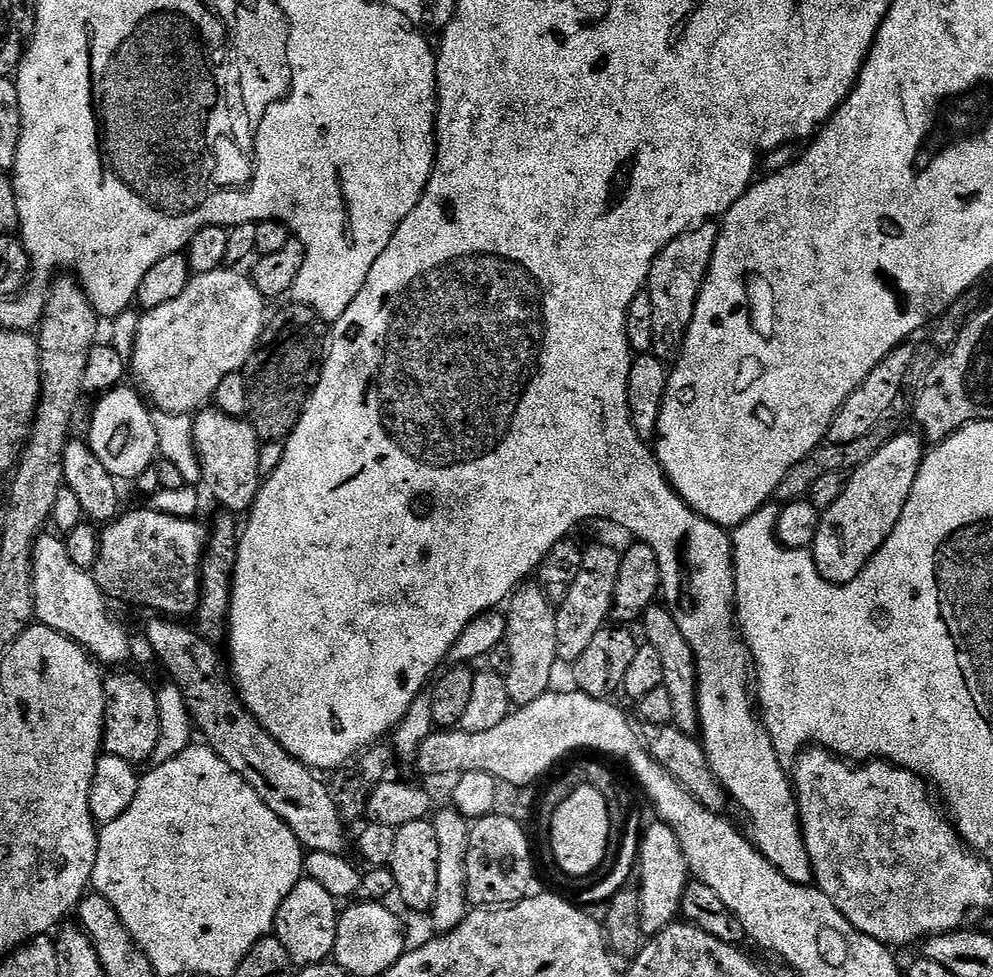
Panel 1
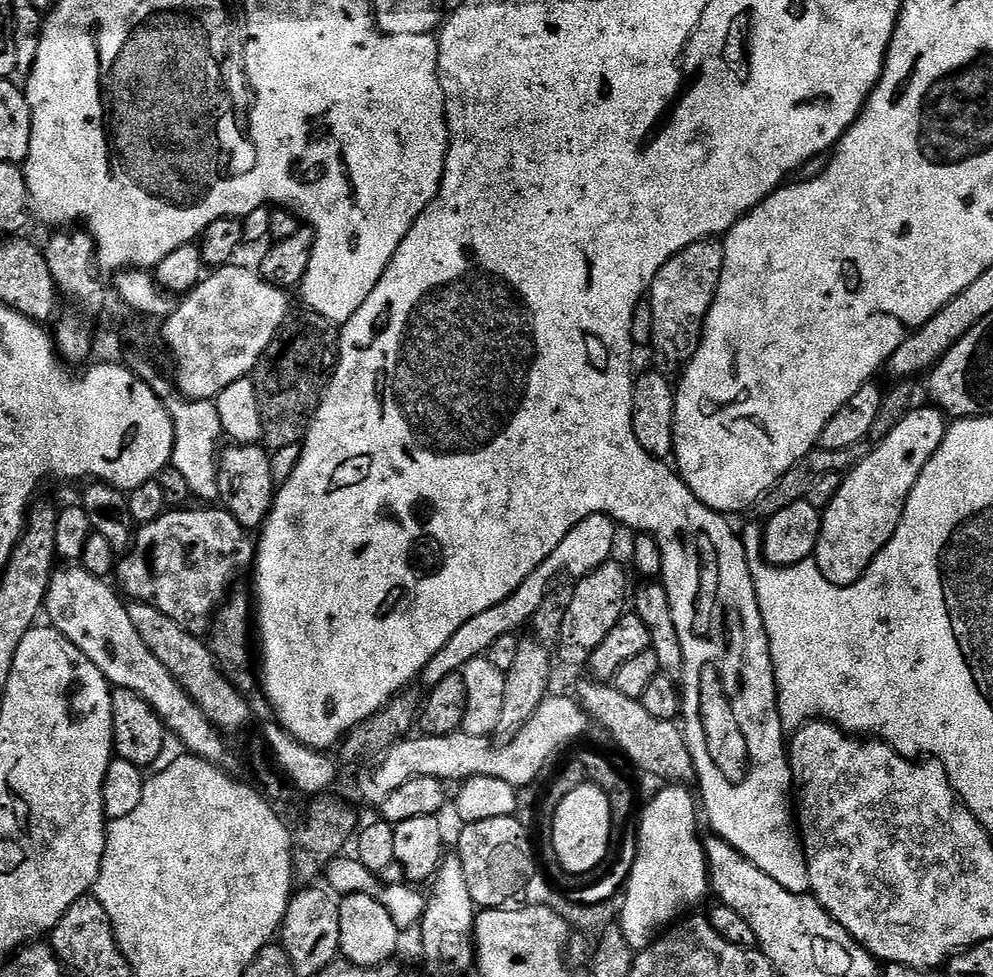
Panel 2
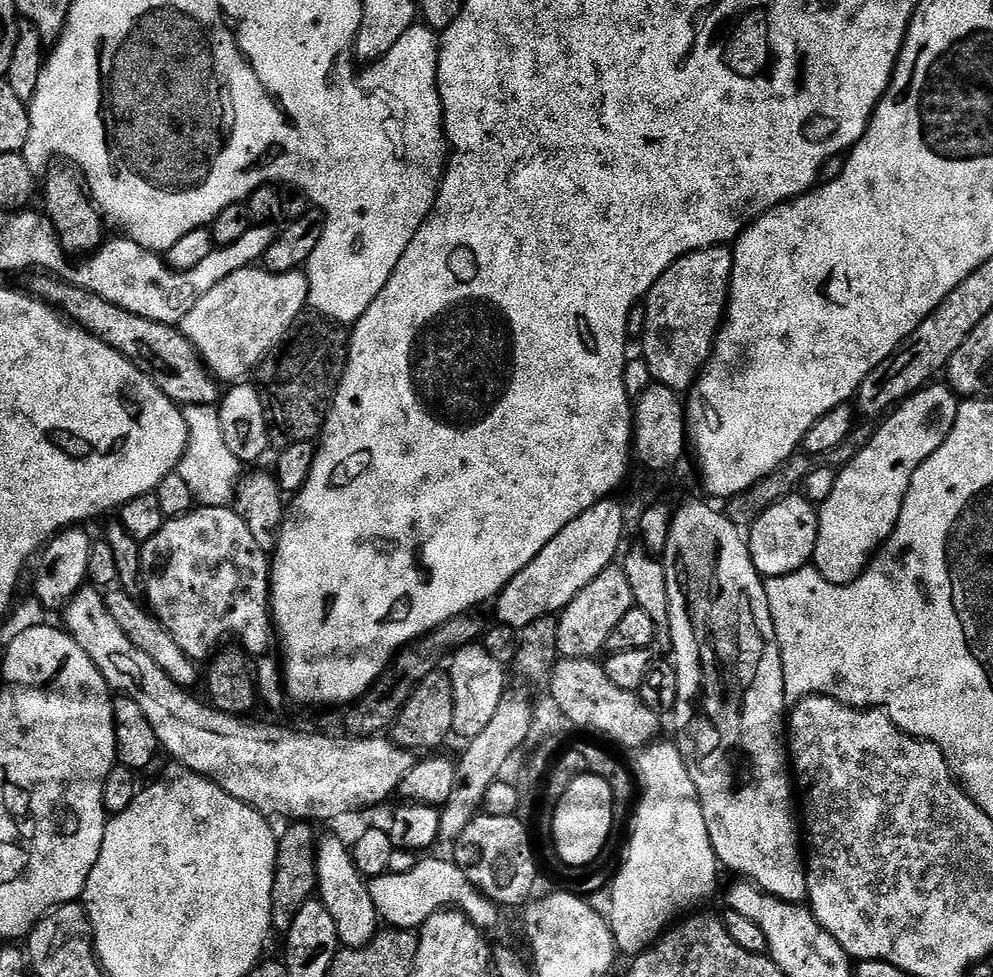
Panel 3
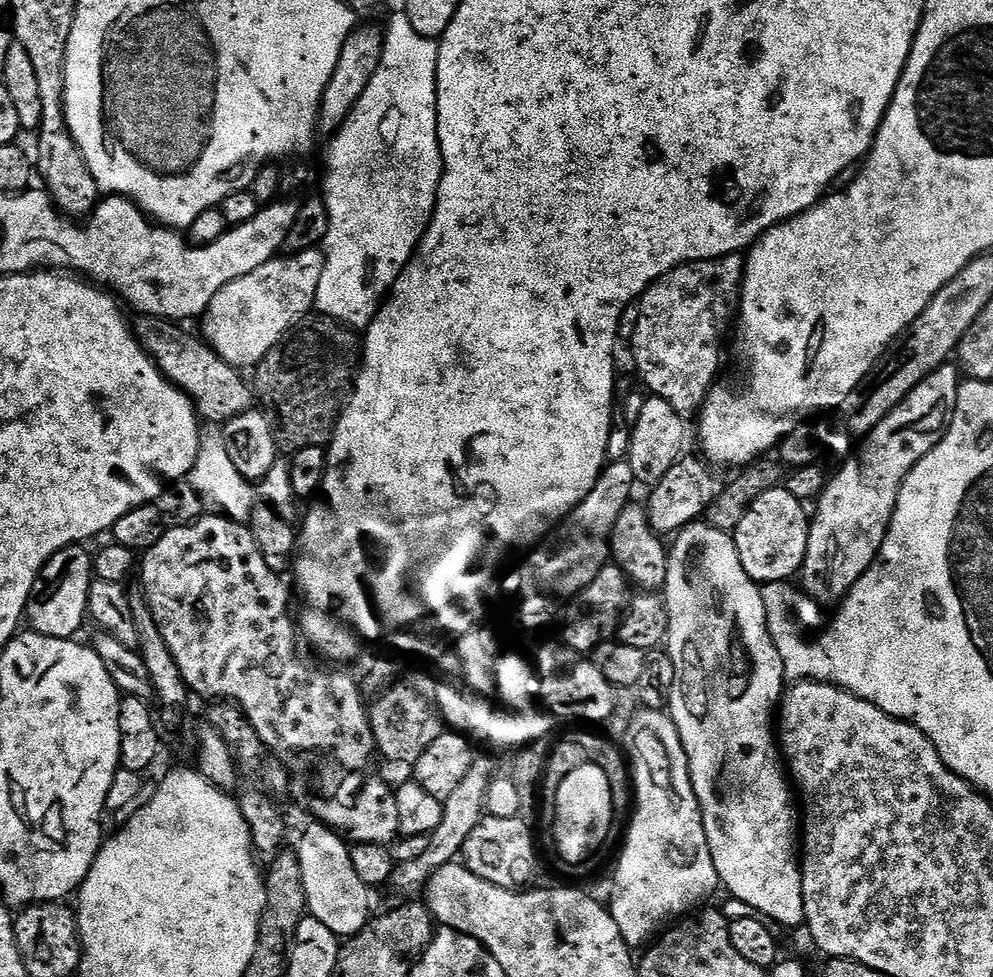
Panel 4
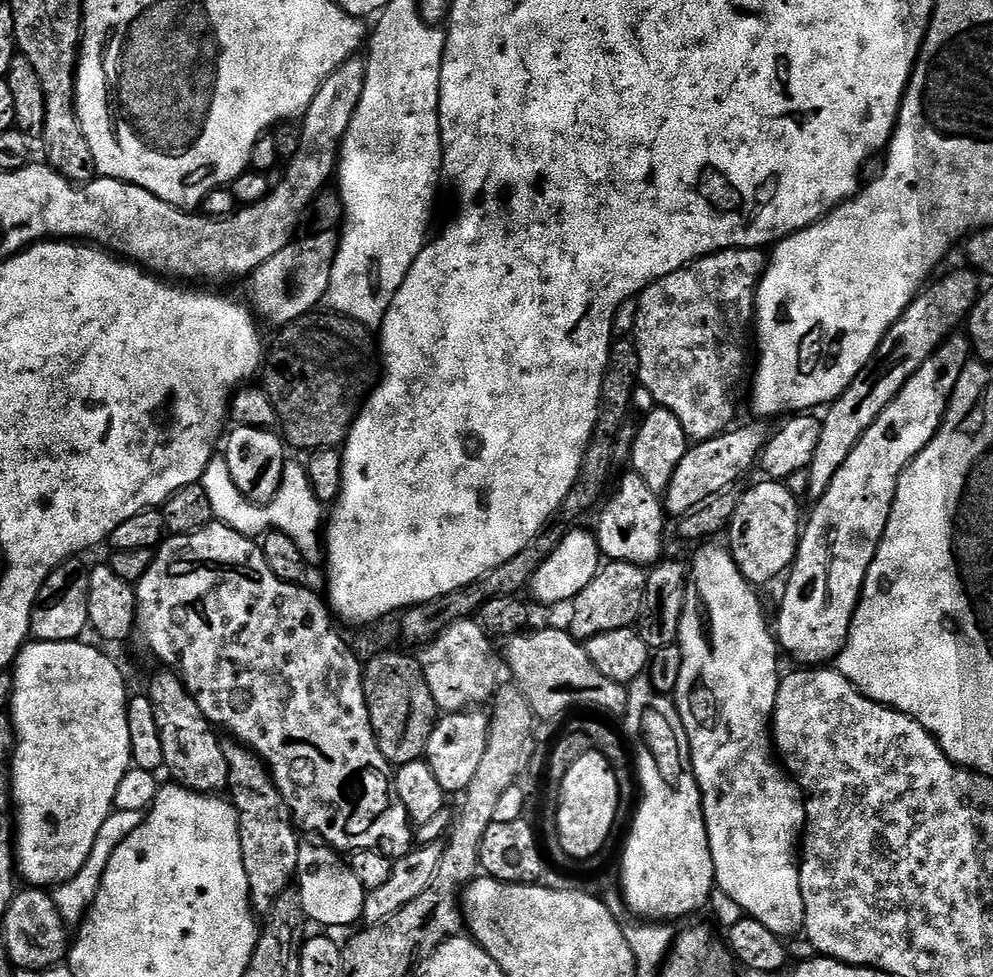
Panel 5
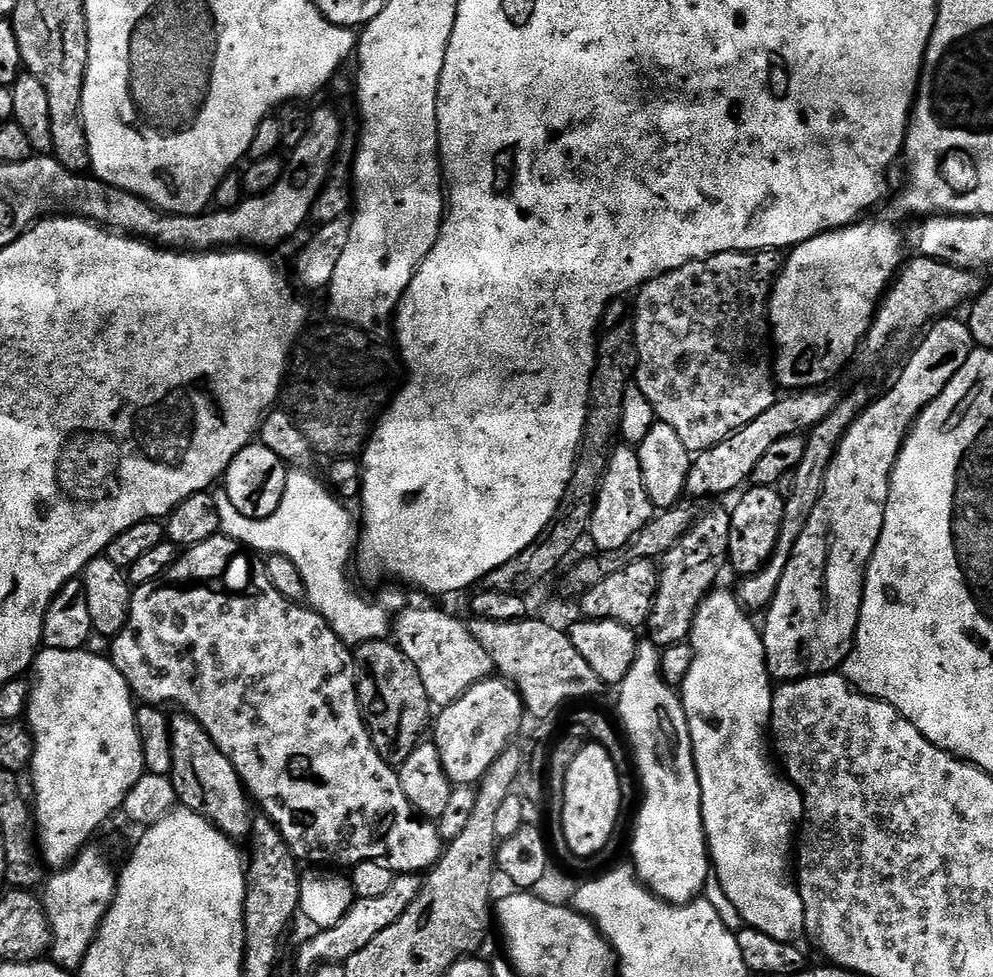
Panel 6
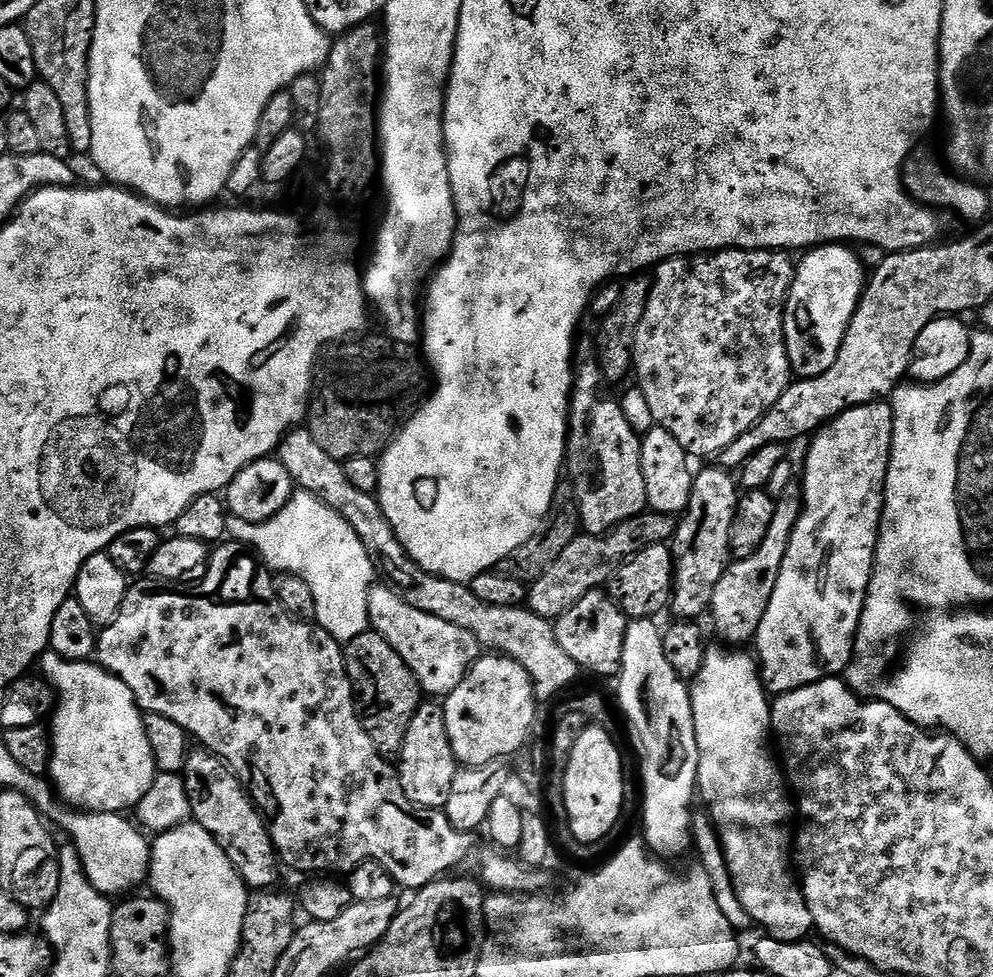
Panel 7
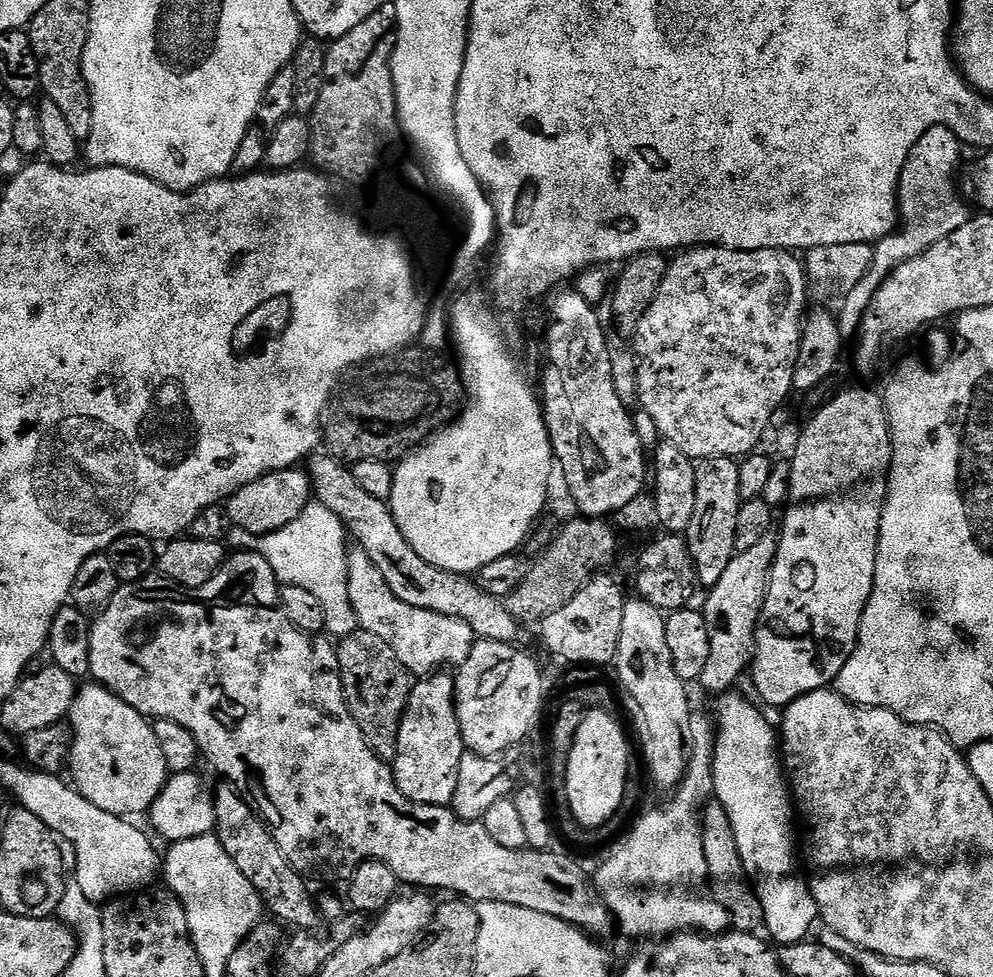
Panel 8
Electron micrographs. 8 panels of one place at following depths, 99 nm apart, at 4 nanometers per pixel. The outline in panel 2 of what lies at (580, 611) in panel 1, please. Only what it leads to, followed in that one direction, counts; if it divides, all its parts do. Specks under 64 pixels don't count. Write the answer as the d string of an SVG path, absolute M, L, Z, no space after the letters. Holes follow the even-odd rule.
M609 562L598 566L590 574L581 576L575 581L574 598L571 599L566 620L561 624L561 636L558 643L559 663L561 660L562 663L569 664L572 668L583 669L587 665L590 654L594 654L594 650L598 650L598 645L604 641L606 634L610 634L610 630L614 630L618 618L624 616L630 604L629 569L627 567L624 569L622 565L616 563Z

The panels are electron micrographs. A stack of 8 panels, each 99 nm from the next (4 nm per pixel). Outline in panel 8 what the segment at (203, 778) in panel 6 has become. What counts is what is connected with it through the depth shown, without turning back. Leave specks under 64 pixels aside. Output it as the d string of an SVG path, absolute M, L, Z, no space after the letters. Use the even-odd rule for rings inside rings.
M224 782L220 789L215 789L216 831L214 835L220 839L226 854L234 858L234 866L242 870L246 882L254 886L254 890L264 902L269 913L277 916L277 921L285 920L293 924L296 930L316 930L322 924L320 905L317 897L312 897L308 889L309 881L295 872L290 862L282 854L278 842L255 807L233 785Z

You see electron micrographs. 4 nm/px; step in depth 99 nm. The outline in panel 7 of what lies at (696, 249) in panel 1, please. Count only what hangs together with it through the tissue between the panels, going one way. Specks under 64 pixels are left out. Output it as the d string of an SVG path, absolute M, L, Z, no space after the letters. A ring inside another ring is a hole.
M729 248L723 252L710 252L694 256L675 256L673 260L663 260L654 269L652 289L646 302L646 314L642 314L642 326L638 326L638 338L634 342L634 380L638 389L646 396L647 405L653 414L653 422L657 428L670 430L674 438L678 438L681 446L688 451L689 457L719 457L730 442L742 438L746 430L750 430L765 414L786 394L794 379L792 363L786 350L784 337L784 308L788 305L788 295L796 277L796 264L789 253L784 250L741 250Z

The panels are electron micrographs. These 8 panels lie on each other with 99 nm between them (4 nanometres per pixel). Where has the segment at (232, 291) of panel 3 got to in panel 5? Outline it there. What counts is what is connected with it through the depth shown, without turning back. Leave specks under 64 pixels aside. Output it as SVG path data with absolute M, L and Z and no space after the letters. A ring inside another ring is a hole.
M318 232L308 234L305 240L300 239L293 239L292 243L278 250L274 258L262 262L247 281L248 292L252 295L251 307L265 325L287 326L305 319L315 309L312 307L327 297L330 274L340 245L339 235L336 232Z

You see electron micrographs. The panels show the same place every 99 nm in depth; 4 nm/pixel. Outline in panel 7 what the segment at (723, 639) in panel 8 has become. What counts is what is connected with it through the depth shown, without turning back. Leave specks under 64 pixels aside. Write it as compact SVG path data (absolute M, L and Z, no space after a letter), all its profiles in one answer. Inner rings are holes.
M793 482L786 486L783 494L775 497L776 509L773 520L770 522L764 540L757 546L749 557L741 560L733 559L728 565L726 574L722 574L722 579L718 581L718 587L714 590L710 617L716 623L716 632L724 641L732 646L744 646L744 643L755 641L756 631L766 614L766 606L770 606L770 597L774 594L774 586L778 586L778 574L782 574L782 562L786 559L786 550L790 550L790 538L794 534L794 526L798 526L800 511L804 509L804 497L799 483Z

